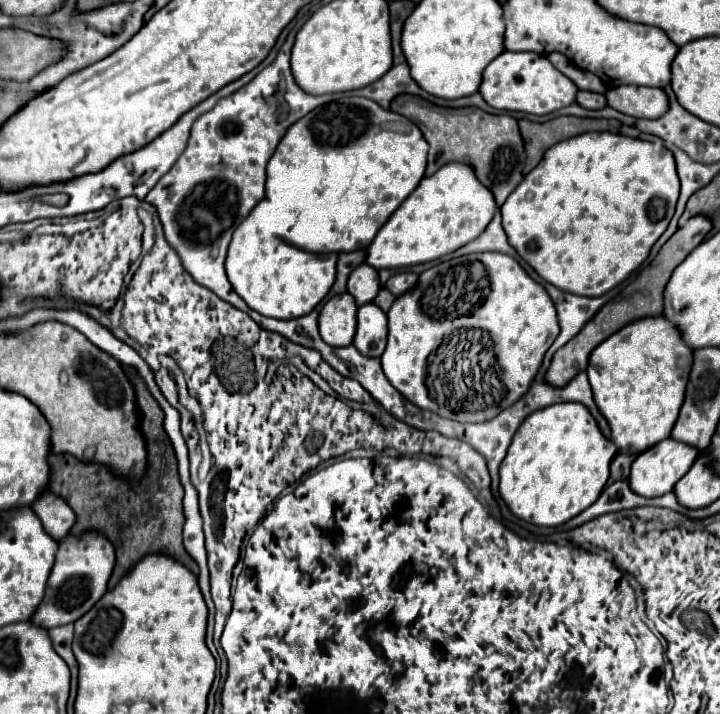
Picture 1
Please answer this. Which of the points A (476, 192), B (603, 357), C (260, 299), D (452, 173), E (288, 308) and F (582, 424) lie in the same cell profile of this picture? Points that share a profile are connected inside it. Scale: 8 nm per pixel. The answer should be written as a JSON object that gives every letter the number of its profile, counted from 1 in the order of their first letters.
{"A":1,"B":2,"C":3,"D":1,"E":3,"F":4}

